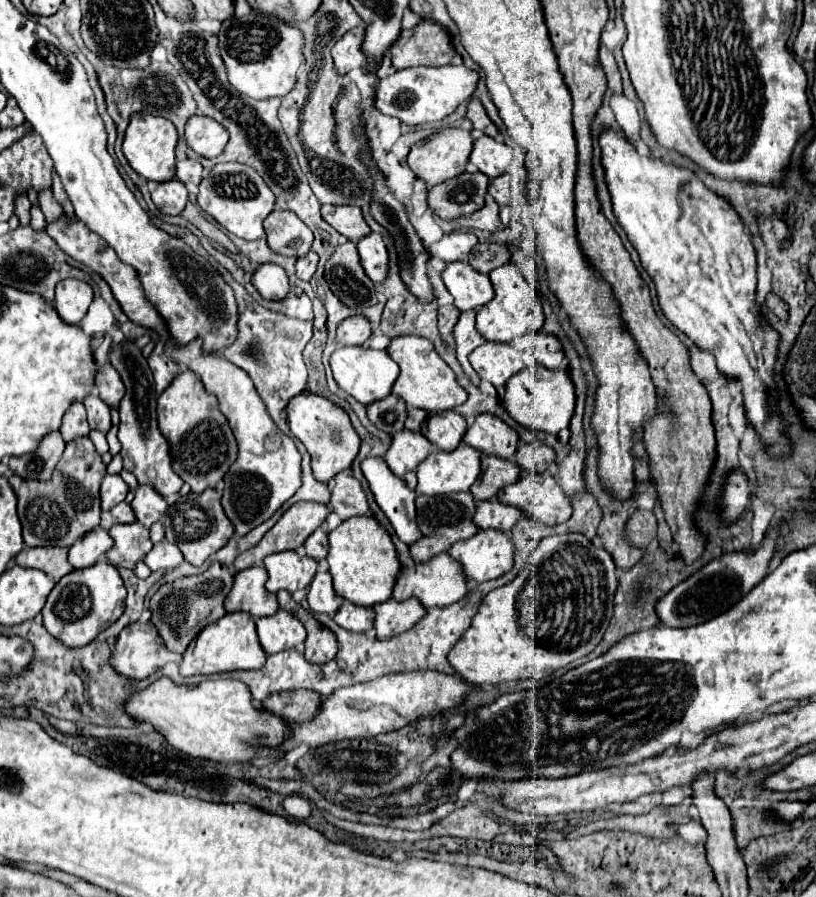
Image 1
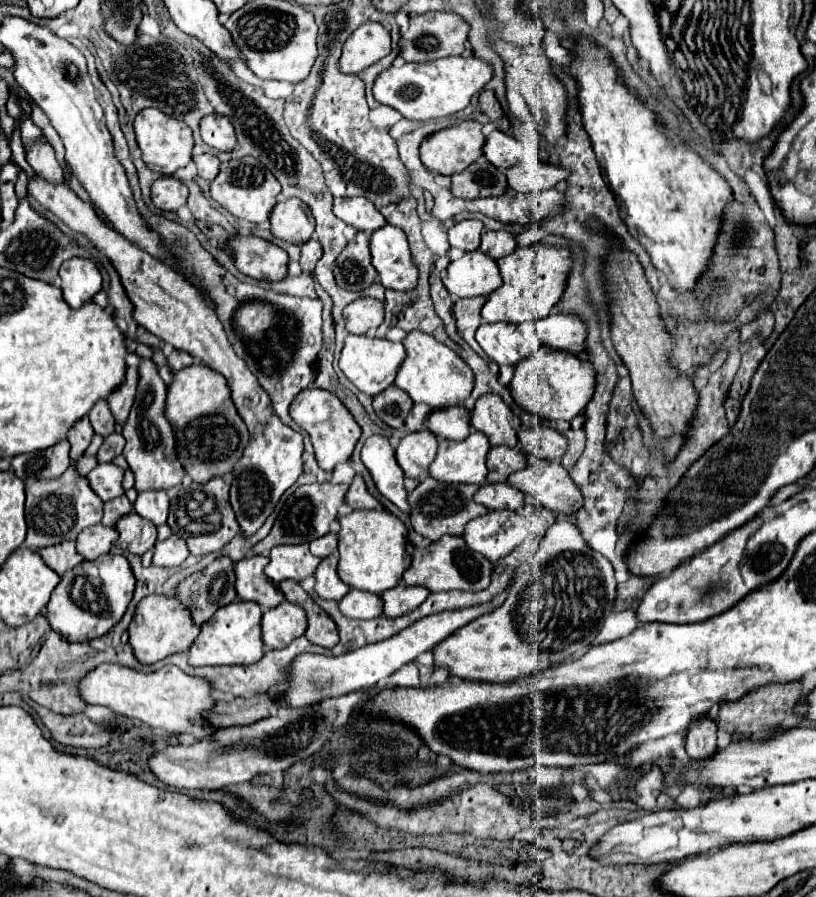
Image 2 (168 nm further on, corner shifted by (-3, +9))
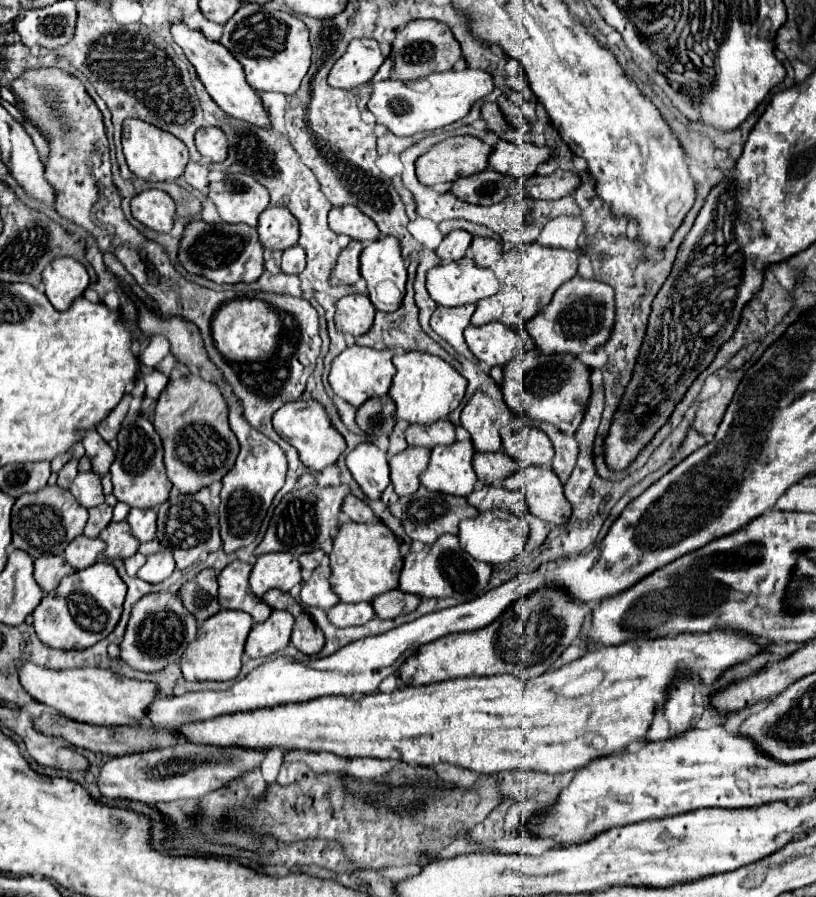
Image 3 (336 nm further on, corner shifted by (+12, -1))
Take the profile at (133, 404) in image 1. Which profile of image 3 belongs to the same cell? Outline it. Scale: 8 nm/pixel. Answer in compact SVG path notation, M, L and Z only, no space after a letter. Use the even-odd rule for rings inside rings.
M132 412L124 418L124 424L120 426L116 440L118 440L118 450L110 468L114 496L132 508L154 508L166 502L172 484L166 478L166 470L162 464L164 450L152 422L144 418L140 412Z

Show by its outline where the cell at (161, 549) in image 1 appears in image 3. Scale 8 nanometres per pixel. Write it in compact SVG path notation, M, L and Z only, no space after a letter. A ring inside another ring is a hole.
M160 550L146 558L146 564L138 570L138 578L150 584L158 584L166 580L174 572L174 558L170 550Z

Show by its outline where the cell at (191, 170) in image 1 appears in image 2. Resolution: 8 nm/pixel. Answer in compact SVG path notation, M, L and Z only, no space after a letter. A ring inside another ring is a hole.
M201 154L201 156L197 156L195 158L195 164L197 164L197 168L199 168L199 176L201 178L205 178L205 180L213 180L217 174L219 174L219 158L217 156L213 156L213 154Z

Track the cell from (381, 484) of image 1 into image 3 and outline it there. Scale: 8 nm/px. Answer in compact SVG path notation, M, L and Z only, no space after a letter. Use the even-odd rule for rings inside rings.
M372 442L358 444L346 456L346 466L352 472L354 480L360 484L362 492L370 500L380 500L382 492L390 484L390 468L388 468L386 452L382 452Z

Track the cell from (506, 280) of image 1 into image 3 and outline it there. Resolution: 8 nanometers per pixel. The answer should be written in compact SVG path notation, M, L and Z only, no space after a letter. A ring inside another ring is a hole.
M536 242L518 244L512 250L504 252L502 258L492 266L492 272L500 280L500 288L490 298L484 298L476 304L476 312L472 314L474 326L484 326L488 322L500 320L508 324L508 328L524 328L528 320L532 320L542 308L546 308L554 296L554 292L568 280L576 276L578 270L578 252L566 248L548 248Z

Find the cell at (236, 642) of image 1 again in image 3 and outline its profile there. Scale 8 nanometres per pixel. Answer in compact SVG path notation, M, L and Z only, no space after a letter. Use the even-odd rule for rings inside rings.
M220 610L216 616L208 618L202 624L196 640L188 644L188 648L184 650L180 658L184 678L186 680L218 680L218 682L236 678L242 666L240 658L242 658L244 642L250 628L252 628L252 618L236 610Z

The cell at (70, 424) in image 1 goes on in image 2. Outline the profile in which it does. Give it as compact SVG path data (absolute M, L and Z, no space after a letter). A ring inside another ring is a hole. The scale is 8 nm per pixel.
M81 418L71 430L69 430L69 442L71 442L71 460L79 460L83 456L83 452L87 450L91 438L93 438L93 428L89 424L89 418Z

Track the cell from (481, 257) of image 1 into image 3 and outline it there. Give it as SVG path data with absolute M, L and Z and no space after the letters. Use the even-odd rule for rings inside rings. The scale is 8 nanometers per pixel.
M476 236L476 238L472 240L470 250L472 250L474 262L476 262L478 266L482 266L482 268L490 268L490 266L496 264L496 262L500 260L500 256L502 256L502 246L500 246L496 240L492 240L492 238L478 238L478 236Z

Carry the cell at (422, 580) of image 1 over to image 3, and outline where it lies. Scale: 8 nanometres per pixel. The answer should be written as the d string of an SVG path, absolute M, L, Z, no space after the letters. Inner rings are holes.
M444 534L432 546L424 546L420 552L410 552L404 558L402 574L400 574L400 590L408 594L416 594L422 598L458 598L458 600L472 600L480 596L490 580L492 566L484 562L472 560L466 552L458 546L458 536Z

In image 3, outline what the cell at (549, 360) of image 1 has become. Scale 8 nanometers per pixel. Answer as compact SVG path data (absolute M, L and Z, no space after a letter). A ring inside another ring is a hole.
M574 276L556 290L548 308L544 308L538 316L530 320L526 324L526 330L540 352L546 354L568 352L572 356L578 356L604 344L610 336L612 324L614 324L614 290L596 280Z

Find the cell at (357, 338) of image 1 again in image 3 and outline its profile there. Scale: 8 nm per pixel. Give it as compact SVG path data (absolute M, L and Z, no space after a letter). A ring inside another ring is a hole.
M354 294L354 296L344 296L336 304L334 322L340 332L356 338L370 330L374 314L376 314L376 310L374 310L372 302L368 300L368 296Z

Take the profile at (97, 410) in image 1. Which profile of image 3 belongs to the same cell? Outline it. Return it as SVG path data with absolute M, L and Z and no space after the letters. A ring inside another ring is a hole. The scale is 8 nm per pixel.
M88 430L84 434L84 440L82 440L84 448L86 448L86 456L92 460L92 466L94 466L94 472L98 476L104 476L114 460L114 452L112 448L102 440L102 436L96 432L96 430Z

